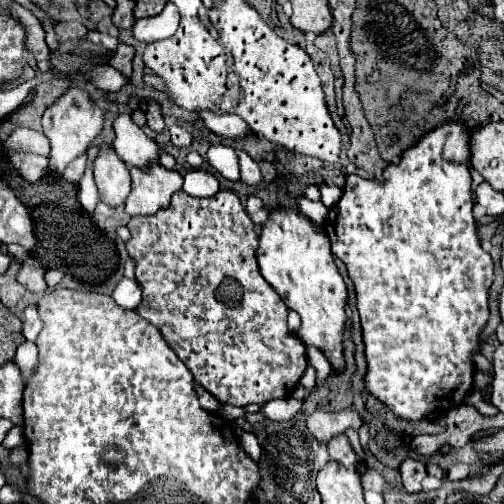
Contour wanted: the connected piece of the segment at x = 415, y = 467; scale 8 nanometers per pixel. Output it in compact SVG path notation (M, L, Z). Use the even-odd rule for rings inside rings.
M408 457L400 465L400 473L402 473L402 485L404 485L404 489L408 493L422 491L422 479L426 477L426 465L424 465L424 461Z

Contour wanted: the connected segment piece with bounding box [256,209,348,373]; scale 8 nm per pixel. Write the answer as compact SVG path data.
M276 209L270 213L266 225L260 231L260 245L256 251L262 277L274 287L288 309L294 309L302 325L298 329L298 339L320 349L330 361L334 371L344 369L344 343L342 335L346 329L346 301L348 291L342 275L336 269L334 255L330 251L330 241L324 231L316 229L312 221L292 209Z

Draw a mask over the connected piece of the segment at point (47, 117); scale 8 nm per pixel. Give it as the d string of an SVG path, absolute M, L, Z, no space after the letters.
M70 87L66 93L62 93L52 105L46 107L42 117L44 135L50 139L50 169L54 173L62 173L64 167L76 159L78 155L84 155L90 141L94 141L104 125L104 111L90 99L90 95L84 89Z

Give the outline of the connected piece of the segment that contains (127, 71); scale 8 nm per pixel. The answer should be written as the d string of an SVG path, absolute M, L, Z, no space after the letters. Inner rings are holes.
M120 43L112 61L110 61L110 65L114 69L118 69L122 75L130 77L132 75L132 59L134 59L134 47L130 47L126 43Z

